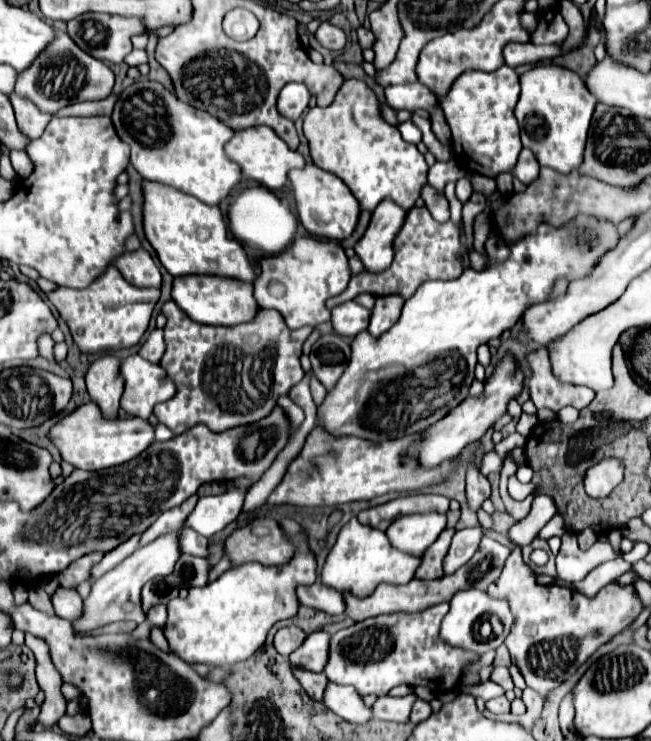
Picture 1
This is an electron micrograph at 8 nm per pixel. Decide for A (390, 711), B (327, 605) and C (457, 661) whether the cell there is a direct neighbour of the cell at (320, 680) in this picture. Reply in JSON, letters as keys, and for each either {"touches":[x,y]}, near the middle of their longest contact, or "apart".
{"A":"apart","B":"apart","C":{"touches":[326,675]}}

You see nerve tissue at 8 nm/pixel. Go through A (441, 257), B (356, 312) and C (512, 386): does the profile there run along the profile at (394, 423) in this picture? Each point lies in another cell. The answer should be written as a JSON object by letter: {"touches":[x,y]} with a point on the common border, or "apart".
{"A":{"touches":[435,279]},"B":{"touches":[359,333]},"C":{"touches":[446,415]}}

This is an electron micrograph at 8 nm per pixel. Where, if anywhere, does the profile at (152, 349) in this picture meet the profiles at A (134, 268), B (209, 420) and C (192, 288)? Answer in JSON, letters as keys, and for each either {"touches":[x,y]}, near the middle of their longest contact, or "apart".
{"A":"apart","B":{"touches":[165,346]},"C":"apart"}

